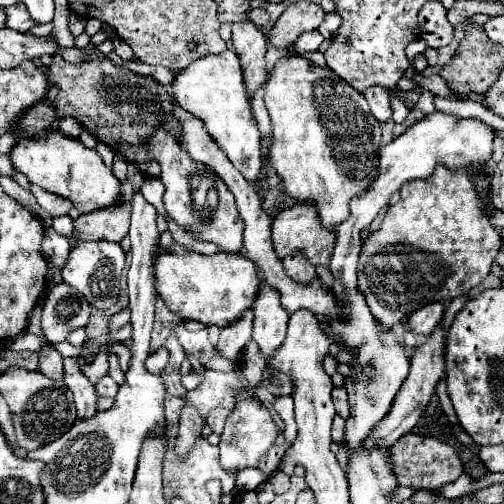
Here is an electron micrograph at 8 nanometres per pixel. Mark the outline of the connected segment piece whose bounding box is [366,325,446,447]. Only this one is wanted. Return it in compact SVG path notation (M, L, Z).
M438 325L434 329L434 333L414 351L412 355L412 365L410 365L410 373L406 377L406 381L402 383L402 387L398 389L396 393L396 399L394 399L394 405L390 409L390 413L380 421L380 425L374 427L374 433L368 437L370 443L366 443L366 447L370 447L372 443L378 443L380 447L392 447L402 435L406 435L416 423L418 419L422 417L432 393L434 393L434 387L436 387L436 381L444 375L444 369L446 369L446 363L444 363L444 353L446 353L446 343L444 343L444 329L442 325Z

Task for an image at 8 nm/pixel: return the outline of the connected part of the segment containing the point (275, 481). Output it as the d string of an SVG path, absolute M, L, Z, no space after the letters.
M277 471L270 478L270 482L274 488L274 492L277 495L285 493L290 488L290 477L282 471Z

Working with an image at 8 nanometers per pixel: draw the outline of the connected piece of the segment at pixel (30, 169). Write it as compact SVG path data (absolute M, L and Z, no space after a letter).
M60 131L38 139L20 139L12 149L10 159L14 169L24 173L30 183L72 201L80 213L98 211L120 203L120 181L104 165L96 149L88 149L76 139L68 139Z

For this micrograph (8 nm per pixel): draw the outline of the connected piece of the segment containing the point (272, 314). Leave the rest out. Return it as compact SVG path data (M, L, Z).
M260 281L252 311L254 311L252 339L260 345L262 355L270 359L286 337L290 313L282 309L278 291L274 291L274 287L270 287L266 281Z

